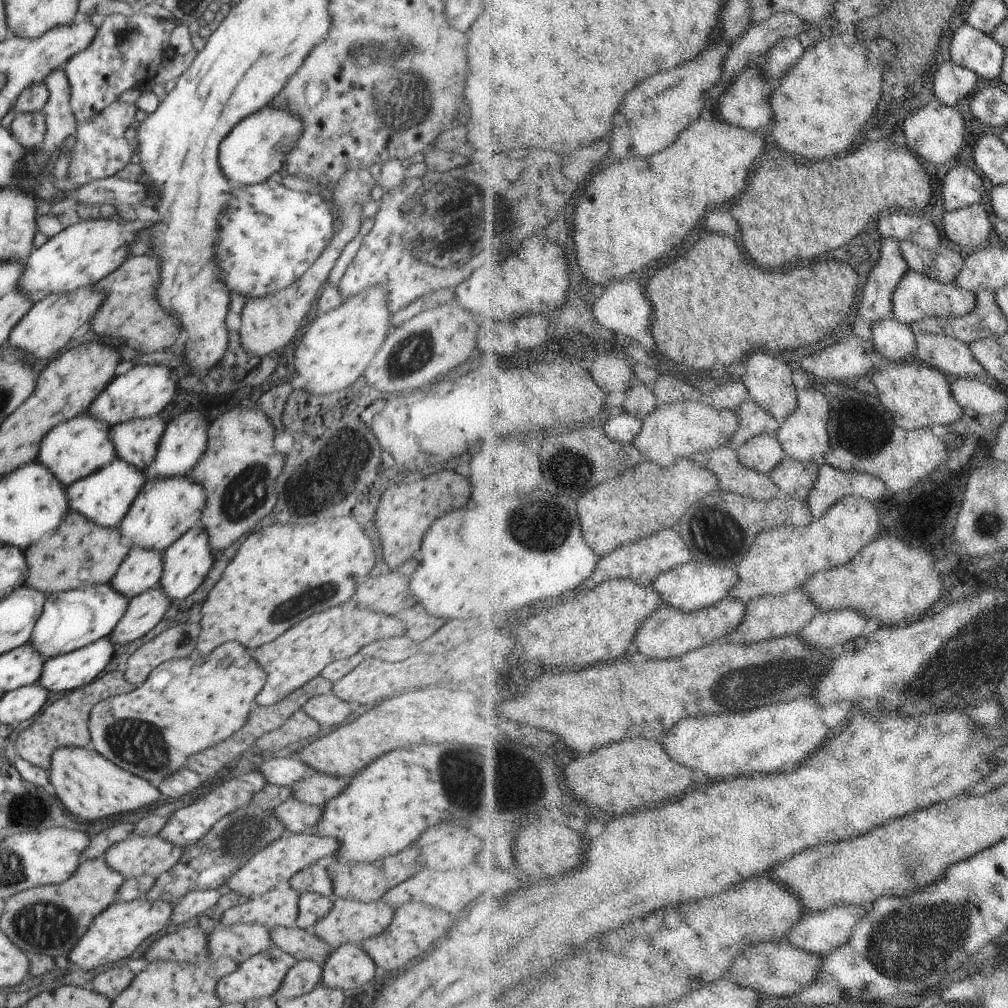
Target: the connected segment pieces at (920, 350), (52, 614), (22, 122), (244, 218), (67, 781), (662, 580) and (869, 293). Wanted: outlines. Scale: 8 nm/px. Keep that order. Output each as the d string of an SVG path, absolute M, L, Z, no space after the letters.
M920 333L914 358L932 368L947 372L951 378L987 379L986 369L975 359L970 344L950 335Z
M110 582L49 594L28 644L40 652L45 660L78 650L108 637L127 613L129 602L129 598L115 591Z
M42 111L16 113L9 130L26 151L43 144L46 134L45 114Z
M278 175L263 183L236 188L223 212L224 216L219 218L222 230L217 233L218 248L215 251L217 267L226 286L248 298L268 296L294 283L321 255L334 232L335 216L327 192L288 189L282 185Z
M84 747L57 748L51 754L48 774L58 800L74 816L82 818L85 822L146 808L158 802L161 794L155 785L122 770L120 766L106 760L98 751L86 750Z
M692 560L688 564L680 565L659 576L654 587L662 594L664 605L676 607L686 612L694 612L714 606L724 600L731 594L731 590L740 582L740 579L738 568L699 563Z
M895 238L885 239L880 262L870 273L868 282L865 284L863 290L863 300L860 304L856 323L852 328L854 334L866 340L873 339L876 323L884 319L895 318L895 292L898 290L899 284L903 282L903 278L911 269L911 264L903 253L902 241Z

